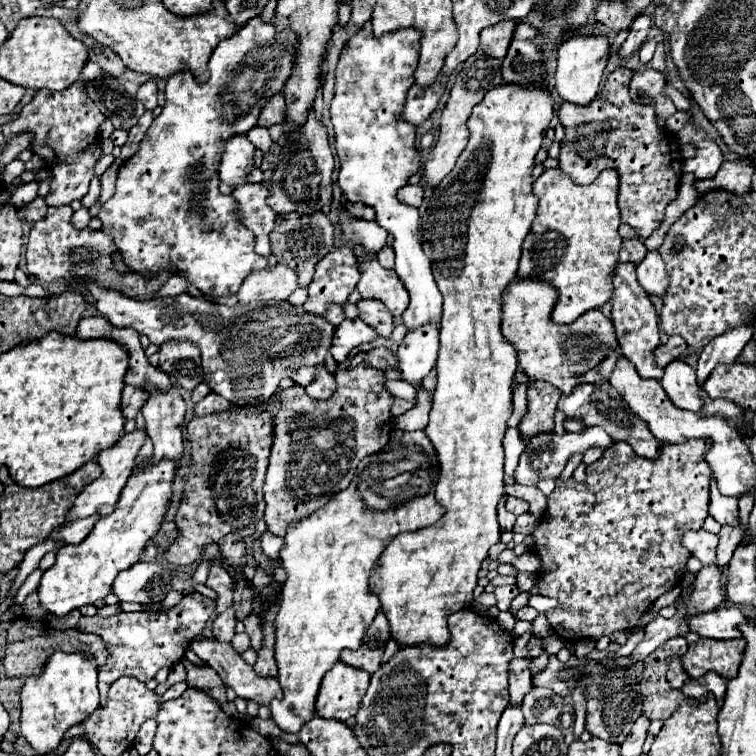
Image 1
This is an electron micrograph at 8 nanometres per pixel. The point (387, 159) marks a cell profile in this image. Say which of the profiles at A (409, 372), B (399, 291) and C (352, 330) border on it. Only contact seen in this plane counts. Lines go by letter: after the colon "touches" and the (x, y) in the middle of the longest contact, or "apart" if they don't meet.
A: touches (422, 327)
B: touches (405, 289)
C: apart

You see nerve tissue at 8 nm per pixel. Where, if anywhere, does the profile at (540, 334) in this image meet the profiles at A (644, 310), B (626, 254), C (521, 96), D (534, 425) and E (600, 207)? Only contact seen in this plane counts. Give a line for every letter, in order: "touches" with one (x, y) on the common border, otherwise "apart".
A: touches (615, 333)
B: apart
C: touches (501, 322)
D: touches (549, 383)
E: touches (567, 323)

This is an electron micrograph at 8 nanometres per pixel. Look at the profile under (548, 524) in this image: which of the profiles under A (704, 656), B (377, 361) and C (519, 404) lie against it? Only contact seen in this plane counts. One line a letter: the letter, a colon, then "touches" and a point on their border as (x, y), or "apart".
A: apart
B: apart
C: apart

